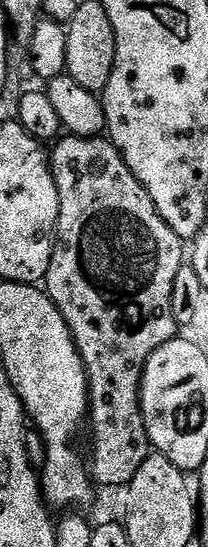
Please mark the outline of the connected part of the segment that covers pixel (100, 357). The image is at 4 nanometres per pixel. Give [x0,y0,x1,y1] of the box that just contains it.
[46,137,186,488]

